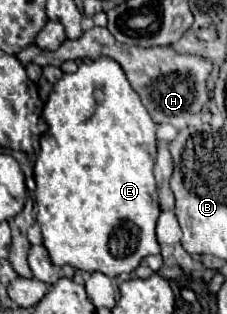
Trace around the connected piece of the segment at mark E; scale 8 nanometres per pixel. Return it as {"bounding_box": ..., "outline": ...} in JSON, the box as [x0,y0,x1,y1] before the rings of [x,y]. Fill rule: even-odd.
{"bounding_box":[34,57,160,277],"outline":[[[102,57],[100,61],[90,61],[90,63],[80,63],[78,69],[74,73],[64,73],[58,83],[54,85],[50,97],[42,110],[42,117],[48,125],[48,131],[40,137],[40,155],[36,159],[34,165],[34,177],[36,177],[36,203],[38,203],[38,215],[36,221],[42,229],[42,237],[44,237],[44,247],[48,249],[52,263],[54,265],[72,265],[74,269],[82,269],[82,271],[102,271],[108,277],[116,277],[120,273],[132,273],[140,261],[148,255],[158,255],[160,253],[160,245],[156,241],[156,221],[160,215],[160,203],[156,201],[156,181],[154,181],[154,161],[156,161],[156,123],[152,121],[152,117],[148,115],[146,107],[140,101],[140,95],[130,87],[128,79],[124,77],[124,71],[120,69],[120,65],[116,65],[116,61],[108,61],[108,57]]]}

